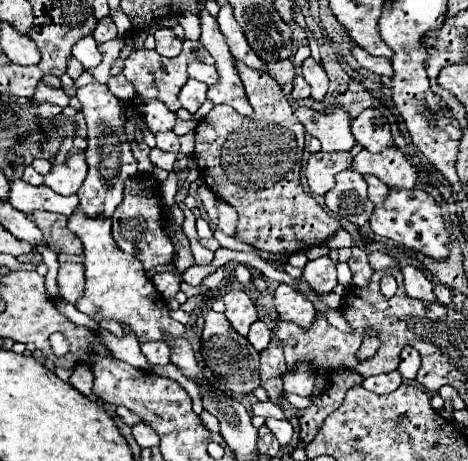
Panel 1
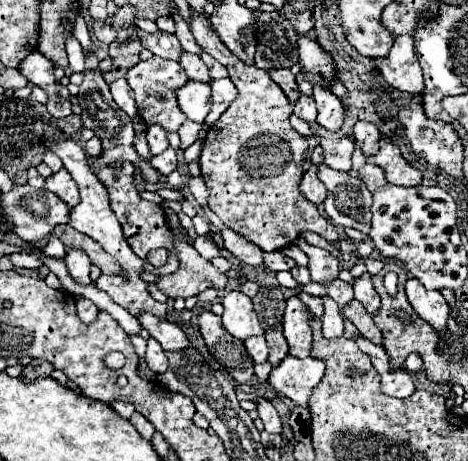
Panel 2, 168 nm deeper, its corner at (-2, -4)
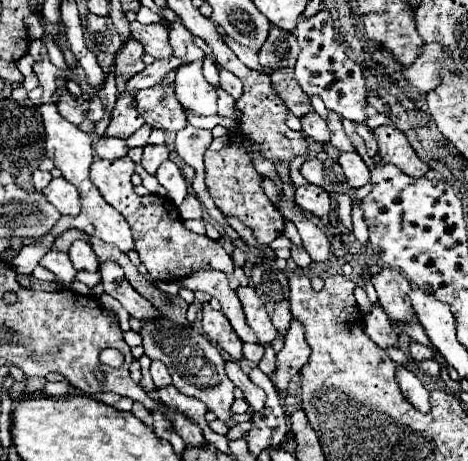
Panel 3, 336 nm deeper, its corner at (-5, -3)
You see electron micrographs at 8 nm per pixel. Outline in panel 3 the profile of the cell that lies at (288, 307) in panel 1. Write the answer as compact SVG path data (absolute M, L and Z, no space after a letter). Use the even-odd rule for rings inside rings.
M293 318L285 336L285 346L277 354L277 370L273 376L273 384L279 392L283 392L289 380L307 364L309 354L311 352L305 340L305 326Z

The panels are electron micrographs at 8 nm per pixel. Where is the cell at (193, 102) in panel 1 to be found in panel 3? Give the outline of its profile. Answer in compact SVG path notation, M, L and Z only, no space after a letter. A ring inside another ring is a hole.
M203 60L183 64L175 78L175 96L181 106L195 116L215 116L217 114L217 94L215 88L203 78Z

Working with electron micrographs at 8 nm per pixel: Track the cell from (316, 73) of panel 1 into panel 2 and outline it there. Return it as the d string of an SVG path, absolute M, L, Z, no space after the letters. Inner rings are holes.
M314 89L314 101L318 105L318 125L328 131L338 131L344 123L344 107L342 101L326 93L326 89Z

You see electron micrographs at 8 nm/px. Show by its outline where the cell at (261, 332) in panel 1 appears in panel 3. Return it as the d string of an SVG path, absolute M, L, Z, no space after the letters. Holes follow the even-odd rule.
M243 344L243 356L253 364L257 364L263 358L263 352L265 348L261 344Z

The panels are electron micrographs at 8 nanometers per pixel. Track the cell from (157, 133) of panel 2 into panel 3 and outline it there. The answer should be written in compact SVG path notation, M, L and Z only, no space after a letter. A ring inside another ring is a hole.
M147 144L143 148L143 160L141 160L141 166L149 172L149 174L155 174L159 164L163 160L169 158L169 148L165 144L159 144L159 146L153 146L153 144Z

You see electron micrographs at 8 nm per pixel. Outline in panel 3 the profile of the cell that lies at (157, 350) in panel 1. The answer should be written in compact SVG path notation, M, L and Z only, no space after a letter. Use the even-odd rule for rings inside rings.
M153 360L153 362L151 362L151 376L153 376L153 382L155 382L157 388L171 384L171 376L169 376L165 364L159 362L159 360Z

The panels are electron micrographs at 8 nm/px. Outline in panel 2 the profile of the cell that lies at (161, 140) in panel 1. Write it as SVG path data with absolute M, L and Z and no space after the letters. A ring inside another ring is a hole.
M168 147L164 153L160 153L158 157L152 157L150 163L154 165L154 169L160 173L160 175L170 175L174 169L176 169L176 151L172 147Z

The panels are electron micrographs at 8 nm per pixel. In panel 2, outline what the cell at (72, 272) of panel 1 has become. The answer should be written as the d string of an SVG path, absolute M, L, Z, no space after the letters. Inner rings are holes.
M74 247L68 249L68 255L66 255L64 261L66 261L66 267L68 267L74 281L78 281L82 285L90 283L90 267L92 267L92 263L90 263L90 257L82 249L74 249Z

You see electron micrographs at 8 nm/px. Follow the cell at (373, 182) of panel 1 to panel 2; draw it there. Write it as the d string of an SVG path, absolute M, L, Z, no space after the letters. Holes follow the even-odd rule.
M356 149L356 151L354 151L352 161L354 161L354 169L360 173L360 179L362 179L364 185L370 189L370 193L374 193L374 189L386 185L384 171L382 171L378 165L366 163L366 157L364 157L362 149Z

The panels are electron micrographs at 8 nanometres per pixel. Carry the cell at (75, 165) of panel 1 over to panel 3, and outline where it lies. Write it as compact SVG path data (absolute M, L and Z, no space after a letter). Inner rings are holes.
M63 176L53 178L43 194L47 196L47 200L61 212L61 214L71 214L77 216L79 208L81 208L81 198L77 188L73 188L73 184L69 184L69 180L65 180Z

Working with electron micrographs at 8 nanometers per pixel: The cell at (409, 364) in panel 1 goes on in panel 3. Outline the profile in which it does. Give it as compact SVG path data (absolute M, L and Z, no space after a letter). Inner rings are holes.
M411 342L411 344L409 344L409 352L411 352L411 358L413 358L415 362L433 358L433 350L427 348L427 346L423 346L423 344L417 344L417 342Z

